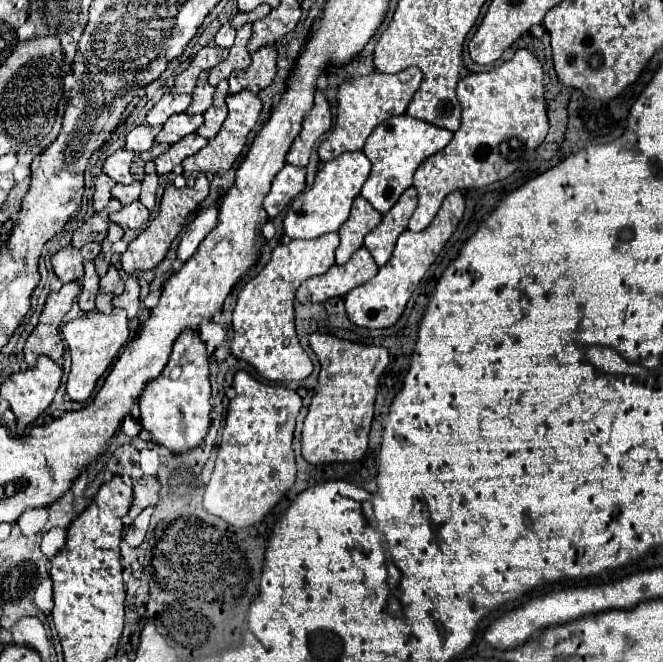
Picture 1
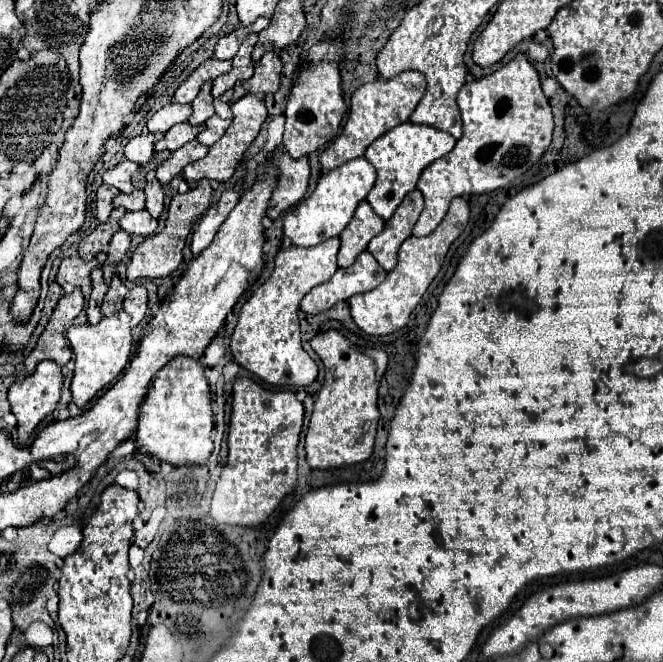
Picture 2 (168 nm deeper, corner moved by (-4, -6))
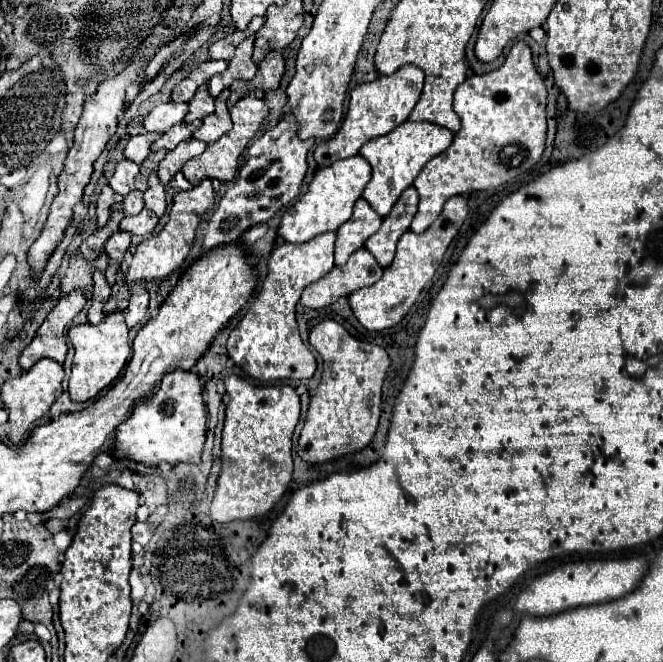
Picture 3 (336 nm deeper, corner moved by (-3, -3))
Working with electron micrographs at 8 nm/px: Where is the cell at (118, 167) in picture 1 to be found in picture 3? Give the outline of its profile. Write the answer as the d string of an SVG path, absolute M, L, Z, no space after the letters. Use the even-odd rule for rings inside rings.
M124 159L116 165L116 171L114 171L108 185L120 195L128 195L134 189L134 179L136 179L138 173L140 173L140 167L136 163Z

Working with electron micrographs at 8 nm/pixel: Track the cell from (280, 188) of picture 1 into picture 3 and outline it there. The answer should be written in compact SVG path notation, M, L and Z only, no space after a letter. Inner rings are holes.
M284 115L276 127L268 129L260 139L256 139L246 149L244 165L208 221L202 243L204 251L236 241L240 237L240 227L250 229L266 223L280 207L290 203L300 193L300 183L306 173L306 153L312 145L314 139L304 141L298 137L298 121L294 121L294 115Z

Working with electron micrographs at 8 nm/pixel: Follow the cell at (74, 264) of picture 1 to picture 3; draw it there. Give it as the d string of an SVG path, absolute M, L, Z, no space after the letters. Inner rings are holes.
M80 253L70 257L70 267L60 283L62 293L70 293L74 289L90 289L92 287L92 273L94 273L94 265L88 263L86 259L80 257Z

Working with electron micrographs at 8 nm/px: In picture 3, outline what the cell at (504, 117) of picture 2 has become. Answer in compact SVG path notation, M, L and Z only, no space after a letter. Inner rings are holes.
M524 41L514 43L500 69L472 75L460 83L454 93L454 111L462 121L462 129L454 135L450 147L432 157L414 179L414 187L420 193L418 213L410 225L414 233L426 231L450 197L504 185L542 157L546 141L546 87L532 63L530 47Z

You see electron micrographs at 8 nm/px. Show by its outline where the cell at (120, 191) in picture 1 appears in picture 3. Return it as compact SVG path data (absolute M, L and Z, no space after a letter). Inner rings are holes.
M134 189L130 195L124 197L124 203L122 203L122 209L126 215L136 215L138 211L144 209L144 199L142 199L142 191Z

